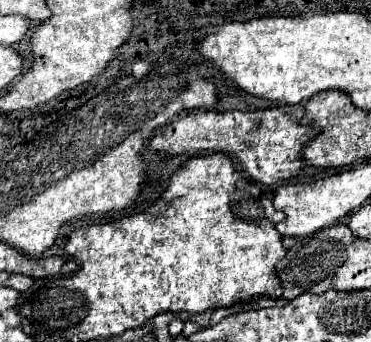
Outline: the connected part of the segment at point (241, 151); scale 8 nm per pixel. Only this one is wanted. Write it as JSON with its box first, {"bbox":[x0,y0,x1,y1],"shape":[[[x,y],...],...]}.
{"bbox":[149,108,317,184],"shape":[[[279,108],[239,112],[239,110],[195,110],[183,118],[165,124],[155,130],[155,136],[149,142],[149,152],[157,154],[183,154],[183,152],[215,152],[225,154],[237,162],[245,176],[261,184],[275,184],[299,174],[303,168],[301,148],[317,134],[317,128],[301,126],[297,120],[289,118]]]}

